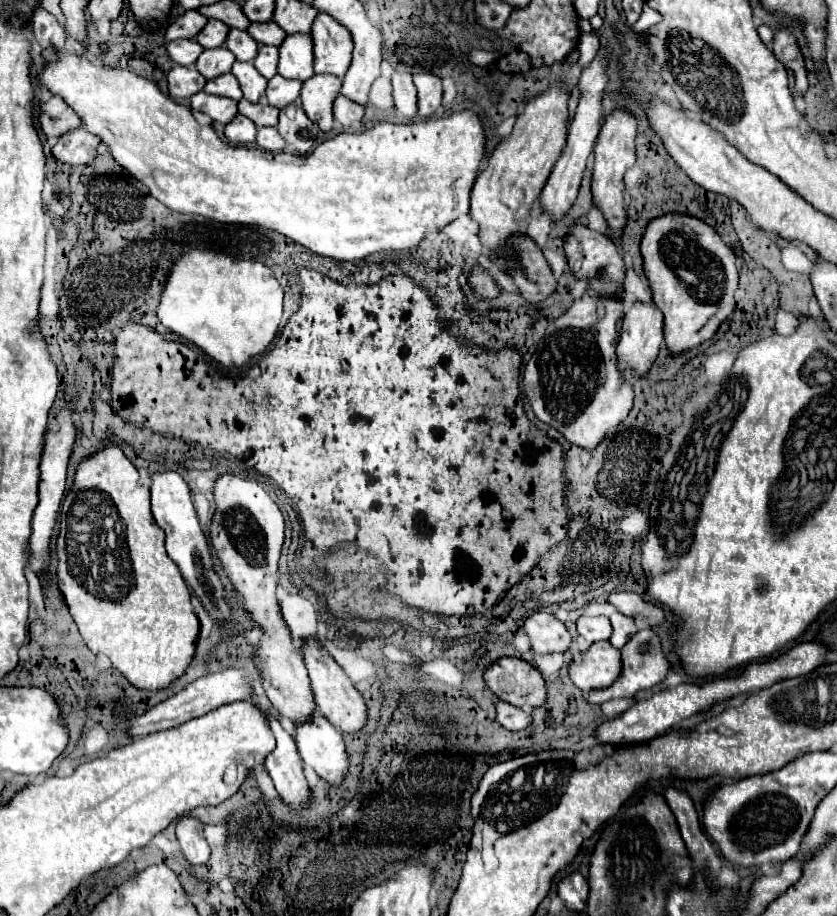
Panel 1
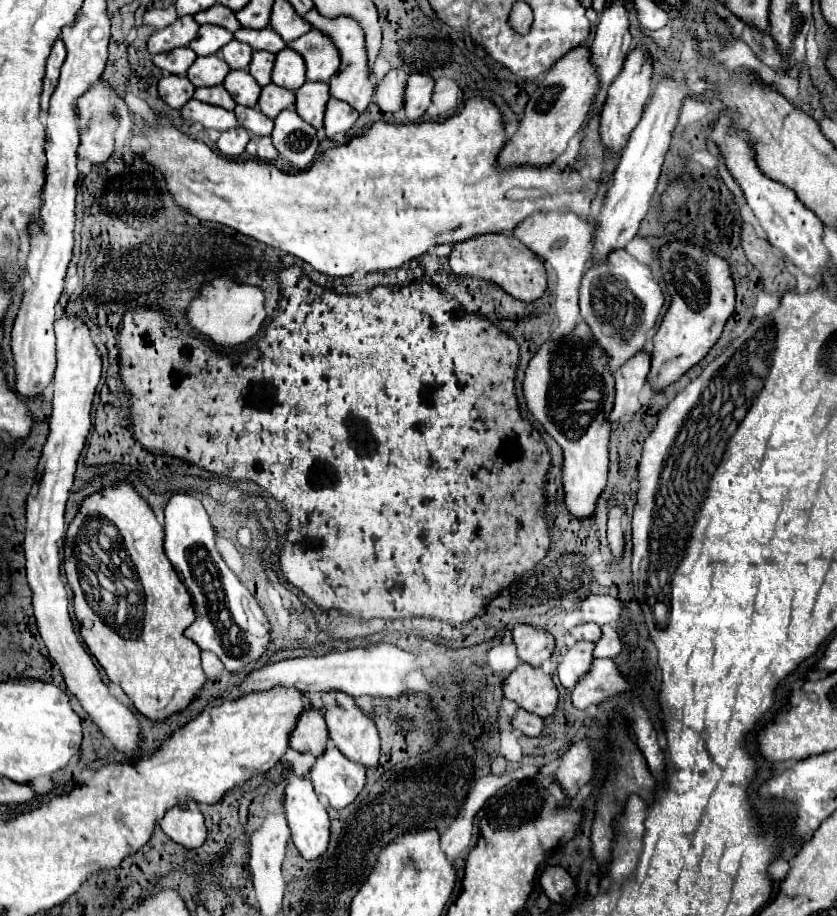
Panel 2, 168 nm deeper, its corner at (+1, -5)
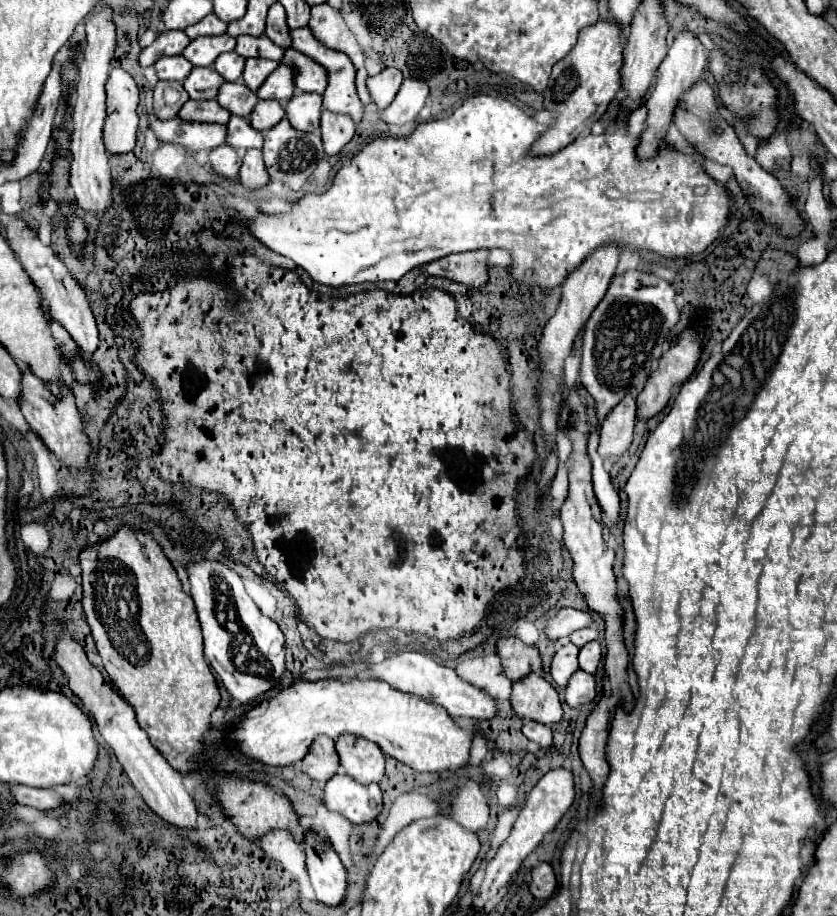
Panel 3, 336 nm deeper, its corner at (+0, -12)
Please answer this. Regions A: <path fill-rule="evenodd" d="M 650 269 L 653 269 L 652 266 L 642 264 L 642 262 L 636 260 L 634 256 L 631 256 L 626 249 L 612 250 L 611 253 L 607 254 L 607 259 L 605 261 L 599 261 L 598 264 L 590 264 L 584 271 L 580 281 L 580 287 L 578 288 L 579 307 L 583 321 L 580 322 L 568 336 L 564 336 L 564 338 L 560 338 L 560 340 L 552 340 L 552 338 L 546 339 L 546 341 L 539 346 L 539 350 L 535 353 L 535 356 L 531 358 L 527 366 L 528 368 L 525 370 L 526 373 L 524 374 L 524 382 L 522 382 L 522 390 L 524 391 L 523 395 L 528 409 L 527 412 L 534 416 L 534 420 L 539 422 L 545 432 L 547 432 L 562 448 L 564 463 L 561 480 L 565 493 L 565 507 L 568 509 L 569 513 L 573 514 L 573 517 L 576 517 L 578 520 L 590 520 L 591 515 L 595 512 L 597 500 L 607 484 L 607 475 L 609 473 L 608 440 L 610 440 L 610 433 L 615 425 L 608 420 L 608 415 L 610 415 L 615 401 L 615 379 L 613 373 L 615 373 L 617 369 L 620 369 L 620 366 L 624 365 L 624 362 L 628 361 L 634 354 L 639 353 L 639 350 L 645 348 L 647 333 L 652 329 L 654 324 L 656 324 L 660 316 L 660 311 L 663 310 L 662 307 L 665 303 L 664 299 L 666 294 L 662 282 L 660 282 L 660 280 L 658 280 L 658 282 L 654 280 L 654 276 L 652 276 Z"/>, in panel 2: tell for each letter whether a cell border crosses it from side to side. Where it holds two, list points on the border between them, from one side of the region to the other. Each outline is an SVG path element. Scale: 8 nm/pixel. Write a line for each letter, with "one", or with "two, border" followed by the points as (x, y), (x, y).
A: two, border (582, 321), (591, 330), (596, 343), (608, 358), (607, 367), (612, 373)

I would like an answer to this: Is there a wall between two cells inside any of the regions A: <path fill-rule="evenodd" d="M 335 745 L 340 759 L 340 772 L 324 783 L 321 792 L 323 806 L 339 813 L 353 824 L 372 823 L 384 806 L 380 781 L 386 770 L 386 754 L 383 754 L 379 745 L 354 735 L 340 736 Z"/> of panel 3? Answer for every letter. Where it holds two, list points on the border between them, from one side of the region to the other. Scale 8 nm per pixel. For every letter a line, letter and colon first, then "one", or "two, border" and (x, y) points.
A: two, border (340, 772), (351, 776), (363, 784), (372, 782), (379, 784)

